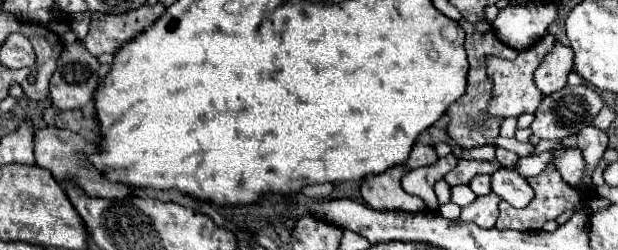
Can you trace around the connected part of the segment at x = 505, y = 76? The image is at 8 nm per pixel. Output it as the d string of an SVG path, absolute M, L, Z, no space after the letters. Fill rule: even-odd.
M548 33L536 45L532 45L530 49L520 51L514 61L488 57L488 75L494 81L494 97L492 97L490 105L488 105L490 115L518 117L518 115L524 115L524 113L536 113L536 109L540 107L540 101L542 101L542 93L534 85L534 71L544 61L544 57L552 51L554 45L556 45L556 37Z

